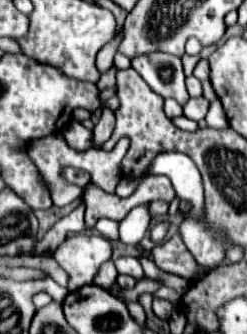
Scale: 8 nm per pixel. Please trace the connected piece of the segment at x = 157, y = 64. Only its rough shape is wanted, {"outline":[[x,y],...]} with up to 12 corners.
{"outline":[[163,52],[131,66],[159,96],[189,100],[181,58]]}

